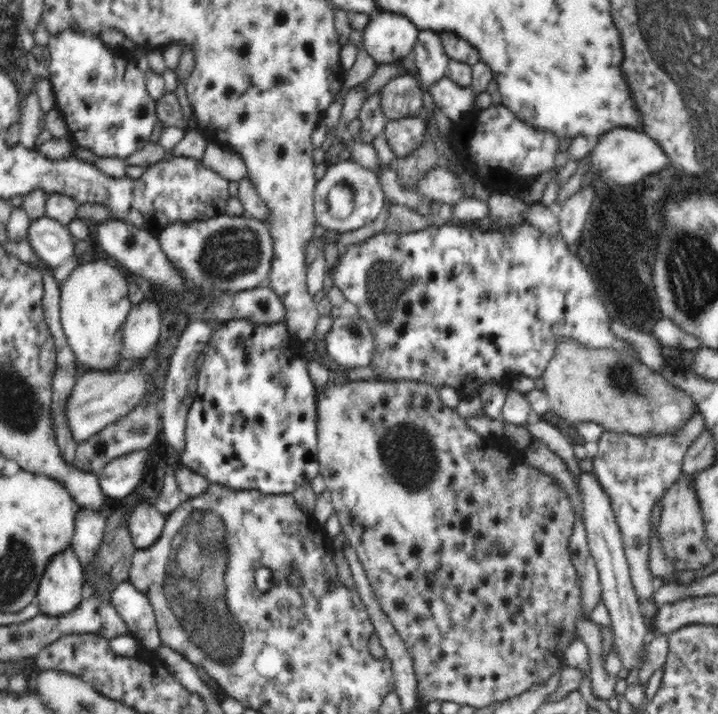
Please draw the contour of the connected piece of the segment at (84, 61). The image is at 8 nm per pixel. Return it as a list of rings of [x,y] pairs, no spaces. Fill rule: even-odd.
[[[62,32],[49,38],[50,62],[48,79],[53,87],[54,108],[62,115],[70,139],[76,145],[92,150],[100,157],[127,159],[149,143],[154,127],[159,123],[156,101],[148,93],[145,73],[120,51],[104,43],[92,33]]]

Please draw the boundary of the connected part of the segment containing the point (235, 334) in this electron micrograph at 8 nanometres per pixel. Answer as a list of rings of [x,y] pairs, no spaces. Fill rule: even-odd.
[[[248,319],[225,321],[214,330],[210,346],[205,350],[202,367],[197,370],[197,388],[194,401],[186,416],[184,430],[184,452],[181,453],[182,464],[196,474],[207,478],[210,483],[218,483],[236,490],[258,490],[264,494],[291,494],[298,486],[311,483],[319,474],[319,462],[316,454],[316,386],[312,383],[306,363],[296,360],[296,350],[290,344],[289,330],[285,323],[260,324]]]

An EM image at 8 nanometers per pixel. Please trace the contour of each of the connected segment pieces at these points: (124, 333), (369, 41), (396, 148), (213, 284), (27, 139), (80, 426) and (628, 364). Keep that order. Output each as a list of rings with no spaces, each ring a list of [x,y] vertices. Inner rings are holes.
[[[146,297],[138,304],[131,305],[124,324],[118,330],[122,358],[136,360],[148,356],[160,340],[160,328],[162,310],[158,301]]]
[[[376,12],[362,30],[362,44],[378,64],[396,63],[413,53],[419,28],[401,14]]]
[[[419,117],[389,121],[384,136],[392,152],[400,158],[405,158],[424,142],[427,136],[427,122]]]
[[[248,214],[215,215],[203,221],[176,221],[169,223],[157,232],[160,250],[172,263],[176,272],[184,273],[184,280],[189,284],[198,285],[218,292],[238,292],[265,286],[272,270],[272,235],[264,220],[248,216]]]
[[[36,86],[31,93],[25,96],[21,105],[21,136],[19,144],[27,149],[33,149],[36,137],[41,133],[39,124],[45,118],[46,112],[40,107],[40,100],[36,92]]]
[[[155,358],[148,359],[148,362],[133,362],[127,369],[80,372],[70,394],[68,412],[64,416],[68,430],[72,433],[72,440],[76,441],[76,444],[82,444],[106,426],[132,412],[136,405],[142,402],[142,398],[149,395],[148,386],[150,382],[154,382],[154,372]]]
[[[560,339],[557,340],[557,345],[553,347],[552,358],[549,359],[548,366],[545,367],[544,374],[541,377],[543,378],[544,390],[549,398],[550,408],[554,410],[556,415],[565,418],[572,424],[595,422],[601,424],[605,431],[617,432],[618,434],[637,434],[640,430],[672,430],[673,426],[681,426],[682,416],[692,414],[692,410],[696,410],[696,403],[692,400],[690,395],[686,394],[686,391],[669,383],[666,378],[664,378],[664,375],[660,374],[657,370],[654,371],[640,360],[634,359],[634,357],[628,353],[628,348],[626,348],[626,351],[612,348],[592,348],[582,346],[572,339]]]

